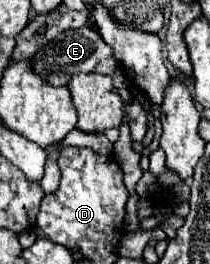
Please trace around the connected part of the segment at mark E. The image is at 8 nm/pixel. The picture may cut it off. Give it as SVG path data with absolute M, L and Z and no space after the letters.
M84 26L78 30L64 30L60 36L56 36L56 40L52 40L34 54L34 58L30 60L30 68L34 74L38 74L42 80L46 80L52 86L66 86L76 72L84 74L96 72L110 76L116 86L124 84L124 70L120 62L116 62L112 48L100 38L100 34L92 26Z

